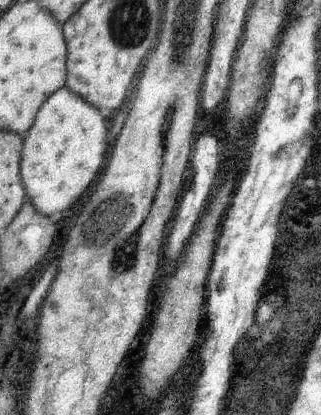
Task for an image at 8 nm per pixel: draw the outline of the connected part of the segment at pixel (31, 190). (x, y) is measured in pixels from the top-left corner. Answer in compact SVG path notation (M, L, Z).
M67 87L51 96L38 112L25 138L21 167L27 198L42 215L55 218L69 212L107 164L109 126L105 116L105 111Z

